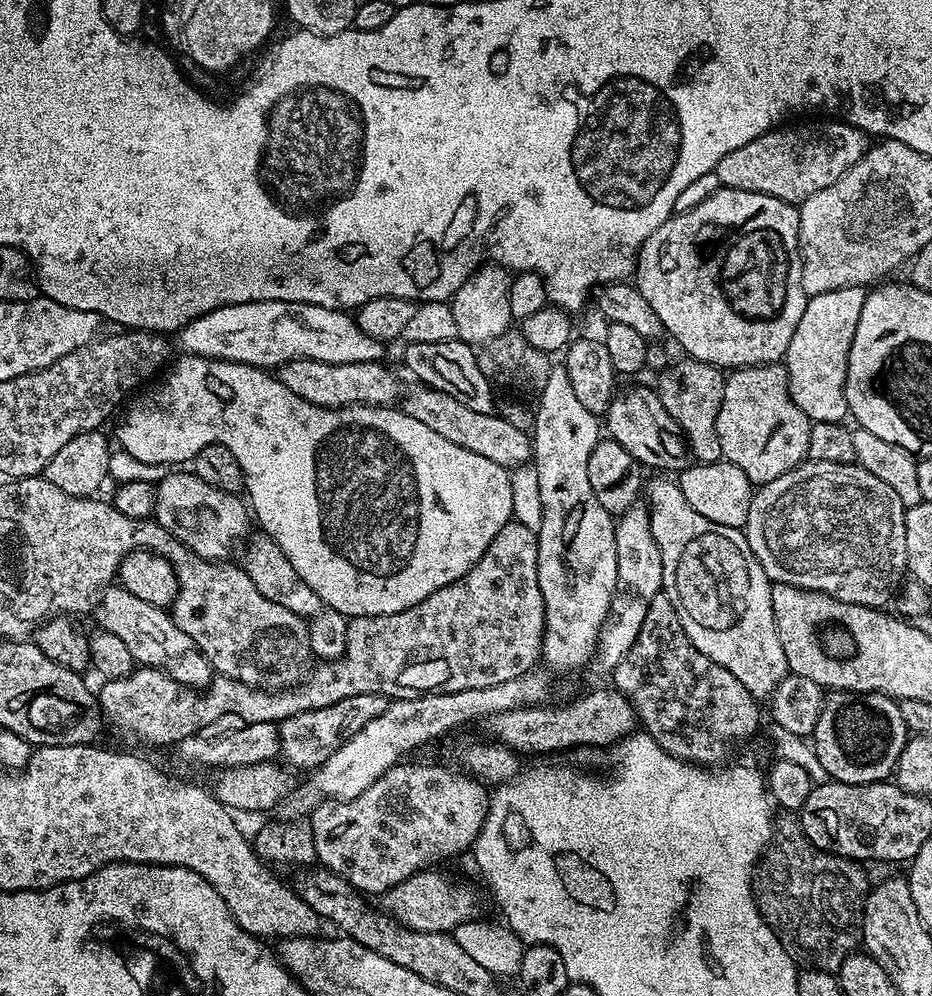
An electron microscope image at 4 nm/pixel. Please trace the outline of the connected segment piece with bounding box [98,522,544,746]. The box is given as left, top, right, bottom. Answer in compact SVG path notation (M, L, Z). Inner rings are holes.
M515 522L504 524L482 558L478 558L476 565L462 579L455 580L450 586L442 586L442 590L430 594L430 598L398 614L351 617L347 621L344 655L338 660L318 663L320 665L313 670L312 677L297 688L288 688L285 692L267 692L261 686L243 684L241 680L216 678L218 680L211 681L207 689L209 692L199 696L195 687L179 684L160 668L140 666L123 680L103 681L100 692L98 688L103 715L140 732L152 744L176 746L186 737L208 730L204 728L231 712L237 712L244 724L276 724L287 716L318 710L322 706L334 706L334 702L342 702L342 698L350 698L354 694L404 698L409 694L478 690L482 686L498 686L498 682L510 682L519 676L528 676L531 668L541 663L544 650L544 599L538 586L536 538L537 533L526 526Z

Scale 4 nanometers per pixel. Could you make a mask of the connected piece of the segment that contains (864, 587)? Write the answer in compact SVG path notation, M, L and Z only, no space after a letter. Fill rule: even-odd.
M808 460L799 464L794 470L782 474L782 478L774 478L774 482L759 485L755 489L748 521L744 523L742 531L745 538L750 542L750 550L754 554L754 558L758 558L762 570L768 575L772 584L789 584L795 588L804 588L808 592L824 592L828 596L847 604L861 604L862 606L883 609L893 603L894 597L901 591L902 585L905 583L906 573L908 572L905 511L906 504L901 496L889 484L882 482L882 478L870 474L870 470L866 470L861 464Z

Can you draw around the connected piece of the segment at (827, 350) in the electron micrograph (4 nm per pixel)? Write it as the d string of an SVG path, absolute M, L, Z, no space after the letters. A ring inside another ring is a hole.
M839 288L809 296L806 310L802 310L802 319L794 329L794 338L790 338L784 359L789 392L793 402L813 423L841 423L849 413L844 386L848 377L850 346L854 342L854 330L865 295L864 288Z

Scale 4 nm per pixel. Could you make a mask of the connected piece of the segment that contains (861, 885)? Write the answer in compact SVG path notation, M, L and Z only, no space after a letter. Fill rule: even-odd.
M799 819L779 821L774 839L754 869L752 891L756 897L756 908L764 923L784 941L793 957L811 962L825 970L839 969L849 952L855 952L862 944L864 926L864 898L870 883L864 877L859 863L837 856L835 852L821 852L800 831Z

